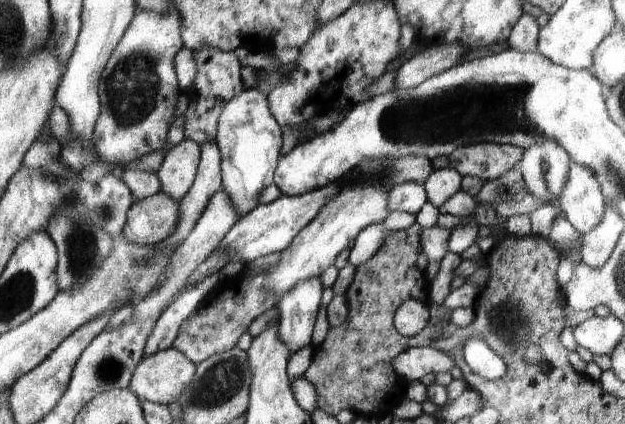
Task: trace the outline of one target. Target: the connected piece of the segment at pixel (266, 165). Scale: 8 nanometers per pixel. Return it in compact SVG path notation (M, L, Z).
M245 89L224 106L216 132L221 154L221 188L229 194L240 217L255 210L264 189L275 182L282 142L281 127L271 114L268 97L259 90Z

